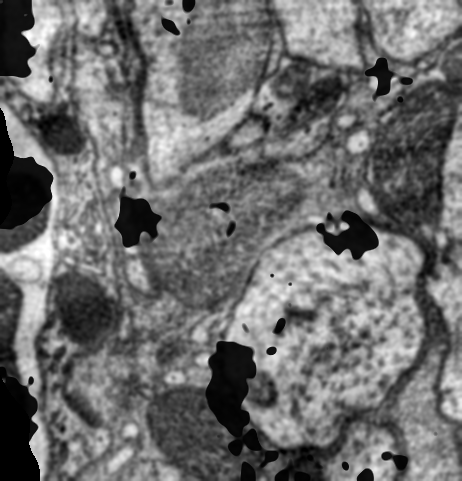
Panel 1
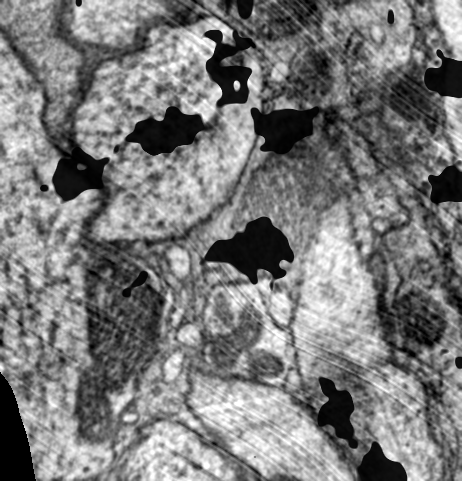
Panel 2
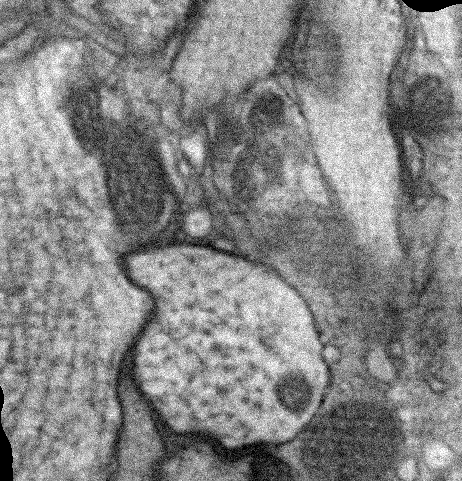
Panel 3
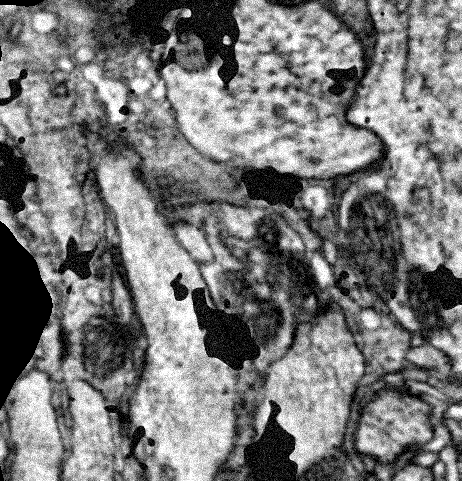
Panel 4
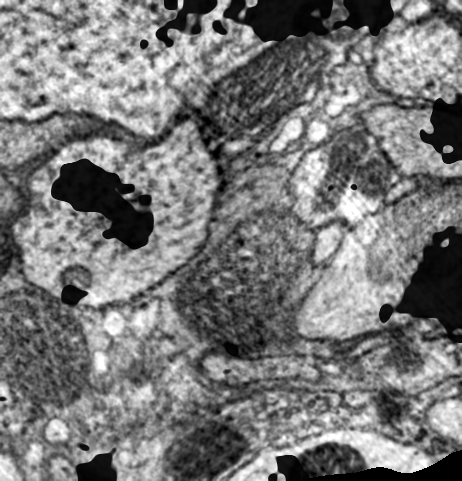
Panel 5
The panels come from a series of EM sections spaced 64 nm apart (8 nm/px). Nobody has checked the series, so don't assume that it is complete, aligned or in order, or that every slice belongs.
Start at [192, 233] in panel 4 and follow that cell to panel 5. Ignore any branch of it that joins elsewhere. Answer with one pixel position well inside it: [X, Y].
[327, 240]

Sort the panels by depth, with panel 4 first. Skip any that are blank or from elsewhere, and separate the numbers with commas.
4, 3, 2, 5, 1

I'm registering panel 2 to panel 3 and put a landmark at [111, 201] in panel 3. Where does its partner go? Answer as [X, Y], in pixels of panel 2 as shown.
[89, 304]

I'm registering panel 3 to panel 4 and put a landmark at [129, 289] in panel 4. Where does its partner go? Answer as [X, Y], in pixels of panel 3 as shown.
[401, 166]

